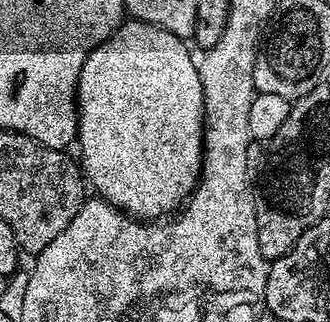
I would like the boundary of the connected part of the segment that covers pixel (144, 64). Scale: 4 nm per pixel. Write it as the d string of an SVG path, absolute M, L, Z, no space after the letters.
M124 21L111 37L105 40L93 53L87 55L85 65L81 69L81 77L77 85L79 94L79 134L77 136L78 158L86 182L95 186L94 194L106 203L111 203L128 215L144 221L159 221L180 210L181 204L195 189L199 181L199 171L203 167L203 90L196 60L191 60L192 48L173 33L160 27L138 21Z

